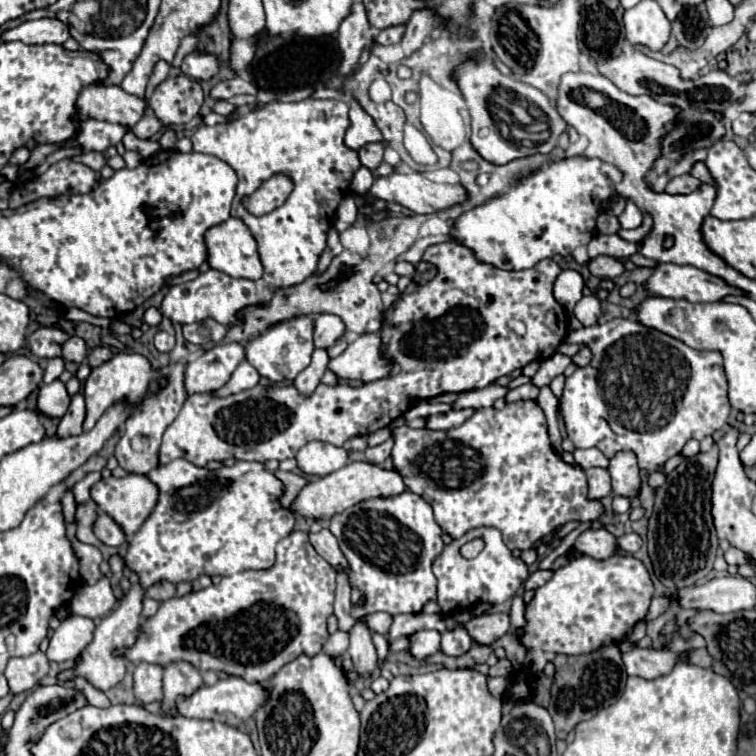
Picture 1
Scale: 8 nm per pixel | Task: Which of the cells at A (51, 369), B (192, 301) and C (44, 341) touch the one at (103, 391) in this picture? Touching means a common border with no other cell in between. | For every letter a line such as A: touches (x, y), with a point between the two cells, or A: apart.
A: apart
B: apart
C: apart

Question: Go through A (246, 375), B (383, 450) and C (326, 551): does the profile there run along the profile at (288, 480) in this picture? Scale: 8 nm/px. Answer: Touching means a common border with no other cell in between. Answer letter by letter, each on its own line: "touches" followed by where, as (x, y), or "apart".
A: apart
B: apart
C: apart

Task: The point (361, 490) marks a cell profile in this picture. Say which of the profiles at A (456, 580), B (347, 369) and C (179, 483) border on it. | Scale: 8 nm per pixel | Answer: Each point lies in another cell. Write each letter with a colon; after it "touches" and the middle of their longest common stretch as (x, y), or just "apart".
A: apart
B: apart
C: touches (291, 513)

